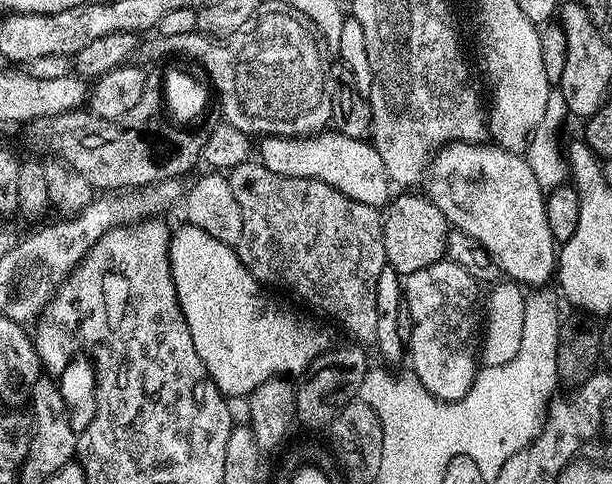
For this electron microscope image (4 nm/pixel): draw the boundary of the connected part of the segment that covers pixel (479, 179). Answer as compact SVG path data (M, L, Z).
M455 141L434 154L428 166L430 193L428 199L446 216L453 228L472 235L490 252L499 270L509 280L526 287L542 287L556 273L556 242L548 231L544 191L532 175L532 168L521 152L510 152L499 147L489 149L486 143Z

